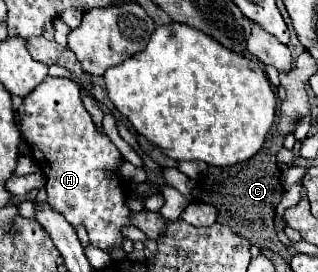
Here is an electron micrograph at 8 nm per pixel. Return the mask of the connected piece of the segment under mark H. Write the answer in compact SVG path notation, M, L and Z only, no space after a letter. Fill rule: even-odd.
M45 77L45 81L35 87L31 95L27 95L19 107L19 123L21 133L25 141L31 147L31 155L41 167L45 175L45 191L49 195L49 205L63 213L63 217L73 225L85 225L89 233L89 241L93 247L99 247L103 251L121 249L125 237L121 233L123 227L131 227L133 211L125 203L125 179L119 175L119 169L123 167L125 159L119 153L119 149L113 145L113 141L95 125L91 113L85 109L79 87L65 77Z

